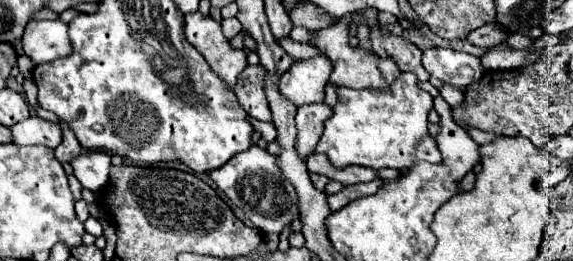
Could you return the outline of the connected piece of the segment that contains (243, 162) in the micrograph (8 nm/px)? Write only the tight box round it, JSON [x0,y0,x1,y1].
[209,145,297,233]

